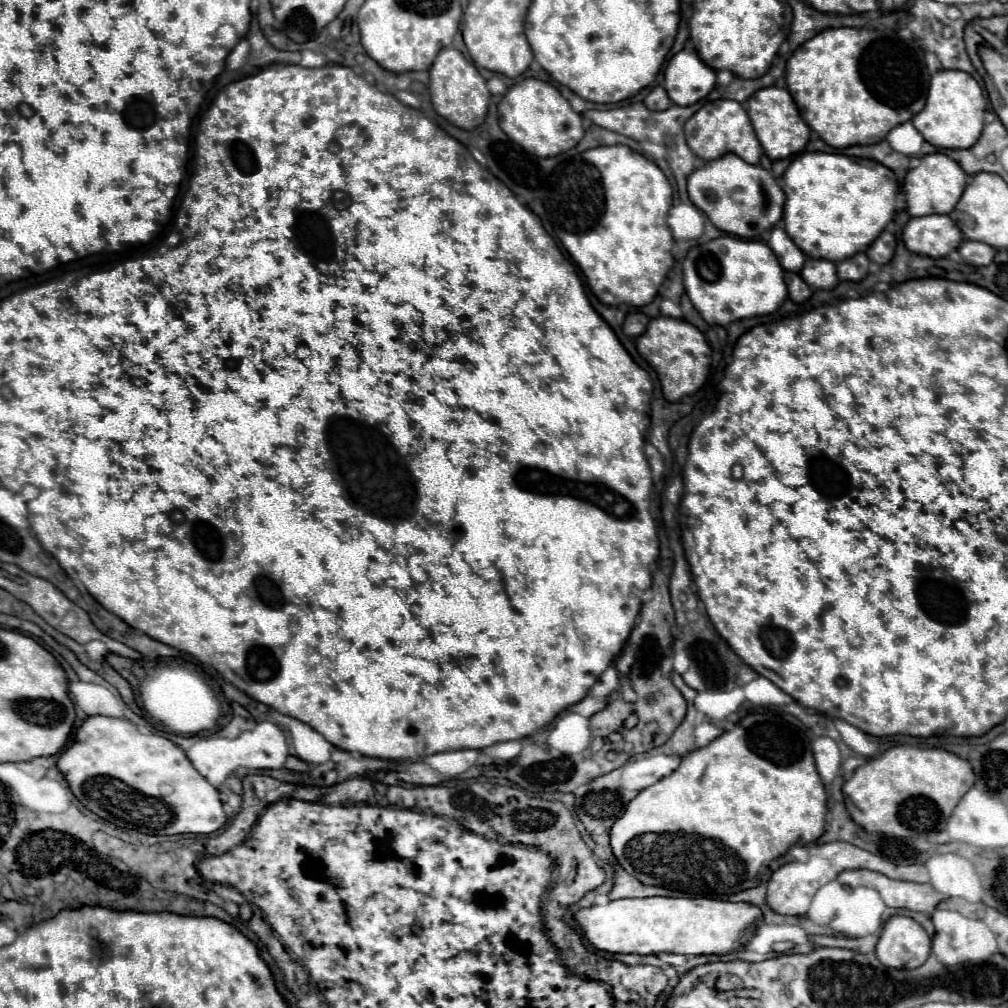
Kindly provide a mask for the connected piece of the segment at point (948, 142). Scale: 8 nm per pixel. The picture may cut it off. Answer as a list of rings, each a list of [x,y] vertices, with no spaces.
[[[941,69],[933,75],[925,109],[913,117],[917,131],[935,147],[941,149],[969,149],[983,131],[985,97],[973,75],[957,69]]]

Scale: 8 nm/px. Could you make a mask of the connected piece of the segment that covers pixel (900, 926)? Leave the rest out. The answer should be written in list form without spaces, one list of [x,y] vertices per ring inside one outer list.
[[[893,915],[885,921],[879,943],[875,947],[877,959],[893,969],[915,969],[927,961],[931,953],[931,937],[911,917]]]

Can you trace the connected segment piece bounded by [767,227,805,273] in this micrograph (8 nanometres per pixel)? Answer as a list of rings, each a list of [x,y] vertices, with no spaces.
[[[773,227],[771,237],[769,237],[767,243],[769,243],[769,247],[773,247],[773,253],[777,255],[781,267],[785,267],[787,271],[795,271],[795,273],[801,271],[801,267],[805,263],[805,255],[793,243],[793,239],[789,239],[789,235],[785,233],[785,229]]]

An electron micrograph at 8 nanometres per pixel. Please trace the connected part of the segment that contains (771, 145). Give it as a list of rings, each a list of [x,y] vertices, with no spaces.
[[[775,85],[759,89],[747,99],[745,107],[747,107],[749,119],[755,127],[755,133],[759,137],[765,153],[769,155],[769,159],[773,159],[773,161],[775,159],[785,159],[785,157],[791,157],[791,155],[805,149],[805,145],[809,141],[809,135],[811,135],[811,129],[801,119],[799,109],[793,103],[793,97],[789,95],[787,89],[781,89],[781,87],[775,87]]]

